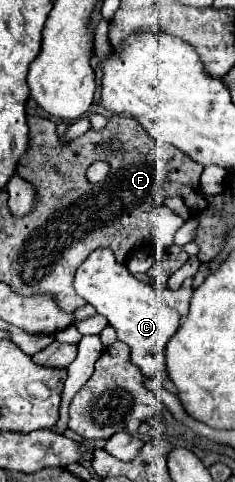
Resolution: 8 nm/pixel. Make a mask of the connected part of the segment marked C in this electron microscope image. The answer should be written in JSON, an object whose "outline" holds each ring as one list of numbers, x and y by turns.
{"outline":[[95,249,77,267,73,287,79,297,107,317,109,325,117,331,117,339,129,345,131,363,141,369,145,377,165,375,165,347,179,329,179,315,157,299,157,289,151,283,135,279,125,265,117,263,111,249]]}

